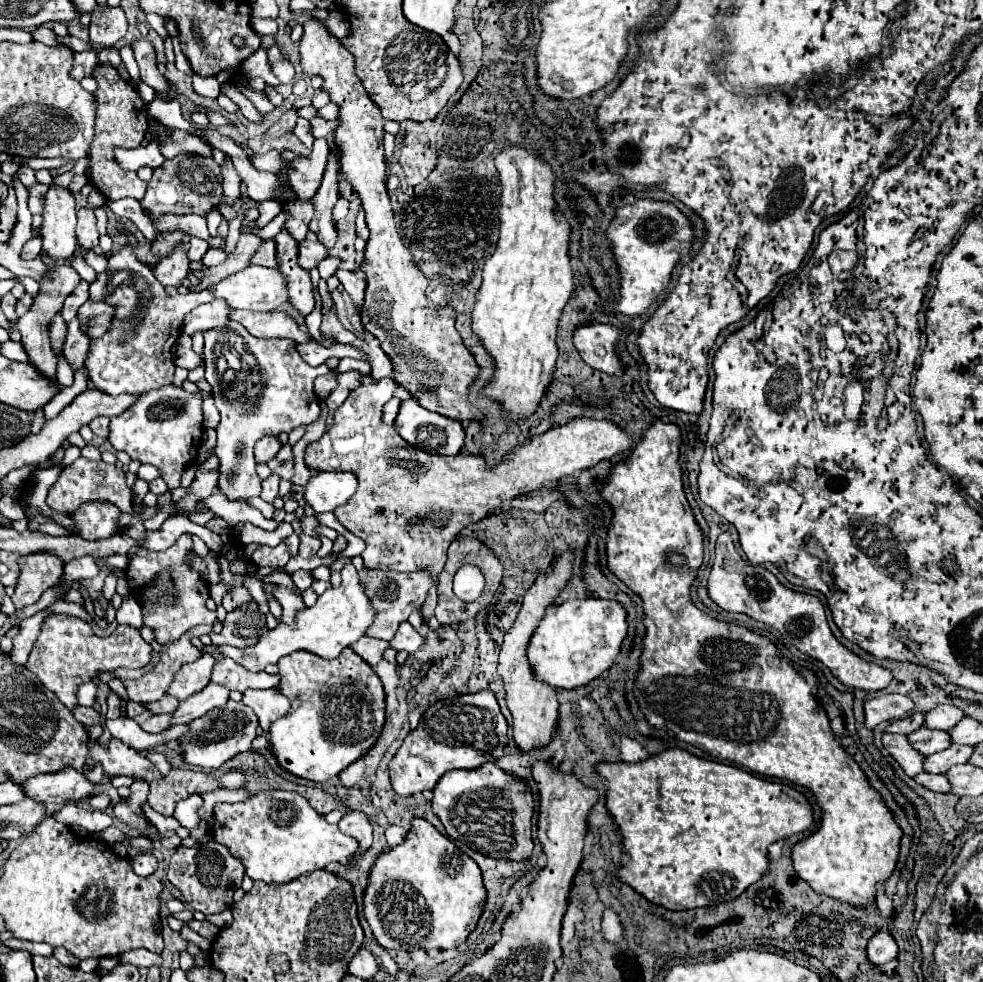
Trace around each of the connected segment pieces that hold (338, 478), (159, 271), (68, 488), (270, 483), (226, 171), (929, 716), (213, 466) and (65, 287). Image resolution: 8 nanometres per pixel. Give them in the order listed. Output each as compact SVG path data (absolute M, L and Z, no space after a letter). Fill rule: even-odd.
M322 471L314 475L306 483L304 499L316 513L336 511L336 507L342 507L348 503L348 499L356 493L358 479L352 473L344 471Z
M176 249L172 255L160 259L154 267L156 279L164 285L174 285L180 287L188 279L190 273L190 259L186 249Z
M78 457L72 465L68 465L60 479L50 487L48 497L46 497L46 505L54 511L76 511L76 507L80 507L86 501L96 501L96 499L104 499L110 501L114 505L120 507L120 511L128 513L130 503L132 503L132 491L128 493L128 485L124 481L124 471L118 465L108 465L104 461L90 461L86 457Z
M270 475L268 479L264 479L264 481L262 481L262 493L260 493L260 497L262 497L264 501L272 503L274 497L278 495L278 485L280 485L280 477L278 477L278 475Z
M230 161L222 167L222 177L224 177L224 181L222 181L222 185L224 185L224 197L222 197L220 203L230 203L232 205L240 197L240 177L234 171L234 167L232 167Z
M940 705L940 707L934 707L932 711L926 713L926 727L928 729L952 729L960 719L964 717L964 711L960 711L958 707L952 707L952 705Z
M212 455L206 463L202 463L196 471L196 477L188 489L188 495L182 497L176 505L178 507L184 507L186 511L190 511L190 515L194 513L194 507L196 507L196 501L198 499L206 499L212 495L214 487L216 487L216 479L220 477L218 475L218 467L220 467L220 461L216 459L216 455Z
M54 267L50 271L50 275L40 283L40 295L34 299L32 309L22 315L18 319L18 331L22 333L22 345L32 361L32 365L48 379L52 379L52 383L56 383L56 355L50 347L50 337L48 337L48 325L54 317L54 313L58 313L62 309L62 303L66 299L66 295L72 293L72 289L80 283L80 275L72 269L72 267Z

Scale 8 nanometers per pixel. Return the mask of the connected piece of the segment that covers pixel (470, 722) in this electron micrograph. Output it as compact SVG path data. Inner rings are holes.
M492 691L438 699L424 711L418 727L408 733L396 757L390 761L392 787L402 797L434 789L444 773L452 769L476 769L482 763L494 761L504 755L506 745L508 723Z

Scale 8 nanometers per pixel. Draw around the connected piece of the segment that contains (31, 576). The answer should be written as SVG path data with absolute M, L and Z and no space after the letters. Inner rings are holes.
M36 553L26 555L18 559L20 563L20 579L16 585L16 593L12 595L12 601L16 609L24 609L28 605L34 605L42 593L50 587L56 587L62 579L62 561L48 553Z

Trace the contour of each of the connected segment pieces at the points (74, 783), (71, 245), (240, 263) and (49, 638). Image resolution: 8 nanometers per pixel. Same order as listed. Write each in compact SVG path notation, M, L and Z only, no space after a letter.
M64 767L64 771L56 771L52 775L36 775L24 781L24 791L28 797L48 803L56 809L64 807L66 803L80 803L82 799L92 797L100 791L100 785L88 781L86 775L74 767Z
M50 185L46 193L42 221L42 251L52 259L70 257L78 245L74 227L76 227L76 207L74 193L66 187Z
M250 221L248 223L248 231L240 235L238 239L238 245L234 249L234 253L228 255L228 259L212 269L204 269L204 277L202 277L202 283L196 291L212 285L212 283L218 283L220 279L228 277L228 275L234 275L236 271L242 271L244 267L250 265L252 261L252 255L256 253L256 247L260 247L260 243L266 241L260 237L260 227L256 227L256 221Z
M50 615L42 625L42 631L34 643L34 649L28 657L28 671L32 671L58 699L68 707L78 707L76 691L82 683L92 681L94 675L114 671L118 667L140 669L150 661L152 647L140 637L140 631L130 625L118 625L116 631L108 637L94 633L92 625L80 617L68 615Z

